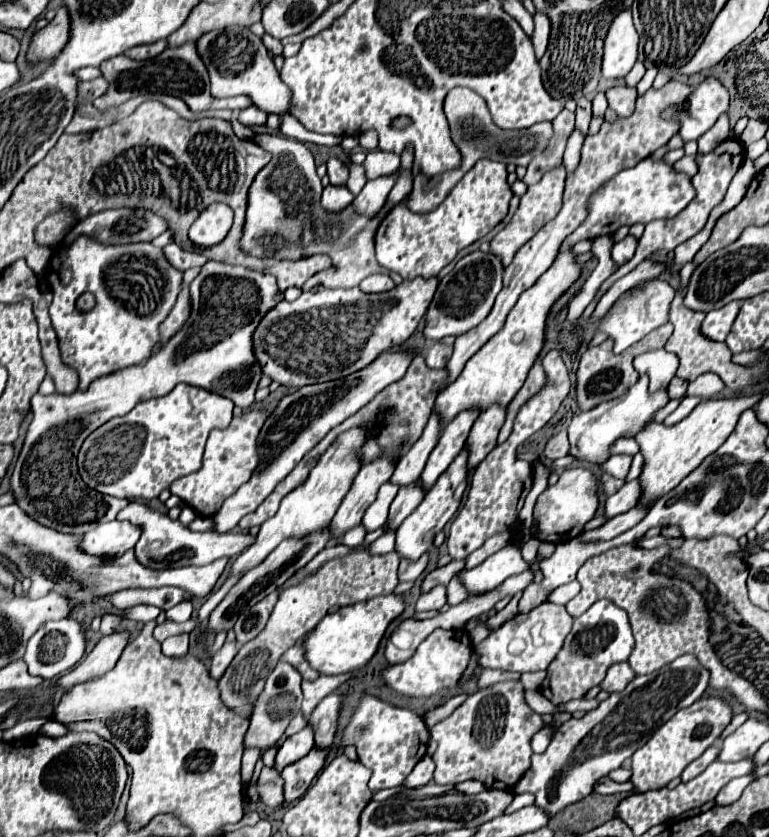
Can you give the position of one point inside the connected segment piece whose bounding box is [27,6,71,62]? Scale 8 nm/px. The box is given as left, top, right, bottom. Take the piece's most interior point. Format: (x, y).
(48, 42)

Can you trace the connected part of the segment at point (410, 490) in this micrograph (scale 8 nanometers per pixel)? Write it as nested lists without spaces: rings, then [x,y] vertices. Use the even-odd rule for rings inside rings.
[[[415,480],[409,486],[401,486],[389,508],[389,518],[385,524],[387,532],[395,532],[395,528],[401,526],[401,522],[421,504],[423,498],[425,498],[425,490],[421,486],[421,480]]]

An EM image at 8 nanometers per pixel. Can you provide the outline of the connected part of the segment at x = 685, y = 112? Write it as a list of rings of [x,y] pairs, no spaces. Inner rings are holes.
[[[707,78],[693,90],[689,102],[685,102],[683,110],[677,114],[681,120],[681,138],[685,142],[697,140],[717,122],[717,118],[723,112],[727,112],[727,108],[729,92],[723,88],[719,80]]]

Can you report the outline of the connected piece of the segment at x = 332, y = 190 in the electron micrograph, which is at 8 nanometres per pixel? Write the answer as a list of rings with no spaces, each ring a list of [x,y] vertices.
[[[327,186],[322,192],[321,206],[325,206],[325,210],[329,212],[337,212],[349,206],[353,198],[355,196],[349,192],[347,186]]]

